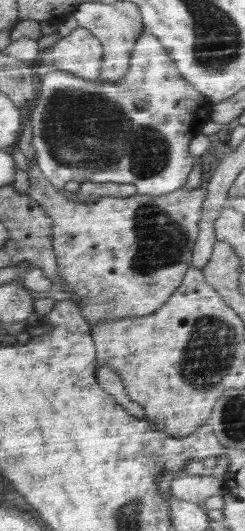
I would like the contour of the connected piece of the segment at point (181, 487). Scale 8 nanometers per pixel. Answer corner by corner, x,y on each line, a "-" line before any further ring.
182,474
171,481
170,489
174,498
200,503
212,495
224,493
224,484
222,480
210,474
207,476
185,476

